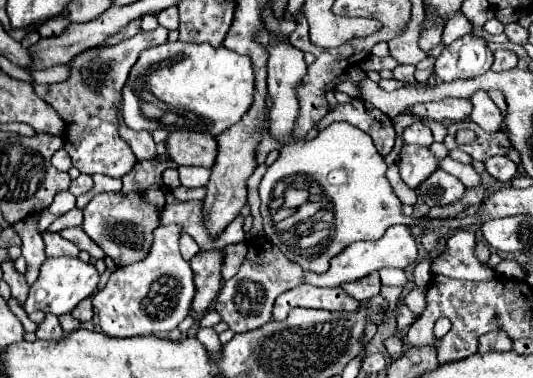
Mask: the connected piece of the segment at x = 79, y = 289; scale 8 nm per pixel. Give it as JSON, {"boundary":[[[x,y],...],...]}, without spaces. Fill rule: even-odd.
{"boundary":[[[58,257],[58,259],[46,259],[40,267],[40,277],[38,281],[30,287],[30,295],[24,303],[24,311],[30,315],[34,311],[44,311],[44,313],[70,313],[82,299],[90,297],[100,283],[100,273],[92,263],[84,263],[78,257],[68,259],[68,257]]]}

